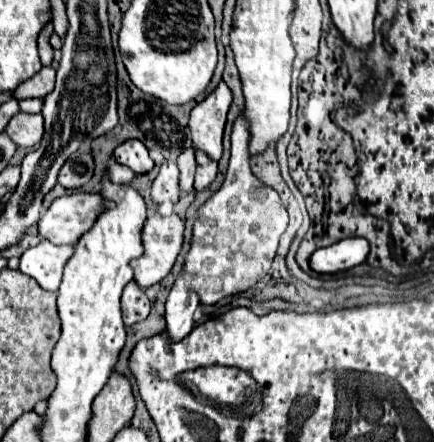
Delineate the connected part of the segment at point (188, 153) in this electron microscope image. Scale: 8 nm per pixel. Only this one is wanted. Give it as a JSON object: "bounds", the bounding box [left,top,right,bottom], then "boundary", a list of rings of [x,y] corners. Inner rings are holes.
{"bounds":[177,147,195,191],"boundary":[[[189,147],[185,149],[179,157],[177,157],[177,165],[179,165],[179,171],[181,171],[181,191],[187,191],[187,189],[193,189],[193,177],[195,177],[195,149]]]}

